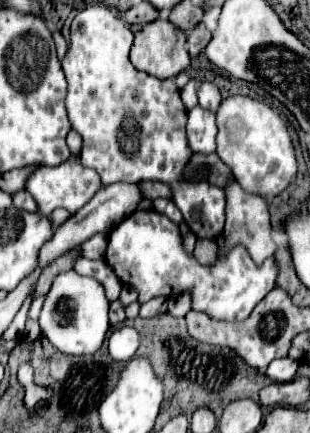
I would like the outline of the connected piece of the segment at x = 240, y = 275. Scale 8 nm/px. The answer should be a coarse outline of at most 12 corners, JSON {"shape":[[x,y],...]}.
{"shape":[[154,209],[110,231],[108,265],[140,303],[188,291],[192,311],[244,321],[276,287],[274,255],[214,265]]}

